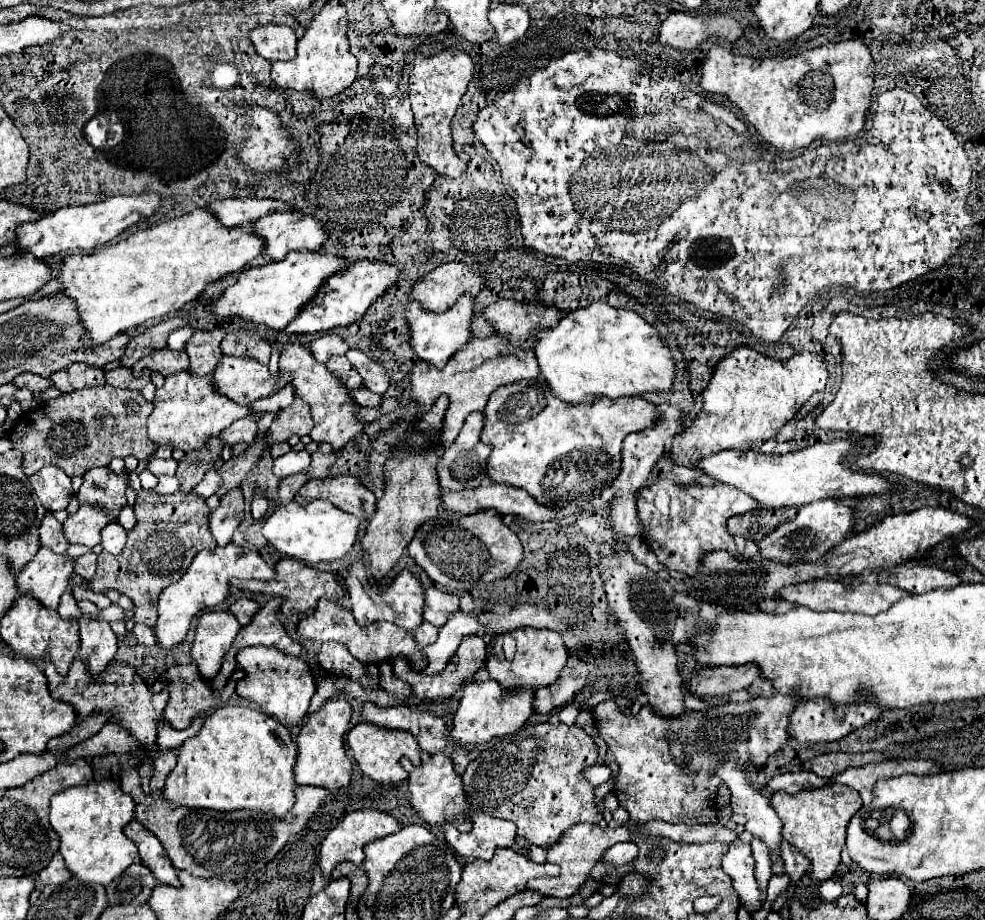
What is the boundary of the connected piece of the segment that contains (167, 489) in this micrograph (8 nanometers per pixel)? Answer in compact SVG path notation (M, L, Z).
M159 476L159 484L153 488L155 494L171 494L177 490L177 478L175 476Z

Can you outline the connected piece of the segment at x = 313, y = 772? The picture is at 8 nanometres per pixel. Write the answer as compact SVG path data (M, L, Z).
M327 700L321 710L311 714L305 720L305 728L301 728L297 736L297 762L295 762L295 782L305 786L319 786L337 790L349 784L351 780L351 760L345 754L343 734L347 732L351 720L351 706L347 700Z

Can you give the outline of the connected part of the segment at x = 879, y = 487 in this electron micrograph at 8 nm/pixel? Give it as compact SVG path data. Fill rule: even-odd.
M835 440L787 454L761 454L757 450L723 450L703 458L697 464L697 468L705 476L713 478L717 484L729 484L749 494L765 508L787 508L787 506L799 508L803 504L823 498L867 496L867 494L899 490L899 486L887 482L881 476L855 472L845 462L849 454L849 444L851 444L849 440Z

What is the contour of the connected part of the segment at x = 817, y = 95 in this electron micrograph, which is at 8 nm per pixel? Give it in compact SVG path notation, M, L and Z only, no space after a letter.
M857 38L793 58L769 58L769 62L735 56L723 46L711 46L703 64L701 88L707 94L721 94L713 95L713 102L727 105L729 100L732 111L751 124L750 133L757 136L759 132L760 140L777 148L781 158L797 158L823 142L845 140L863 130L872 105L873 66L871 52Z

